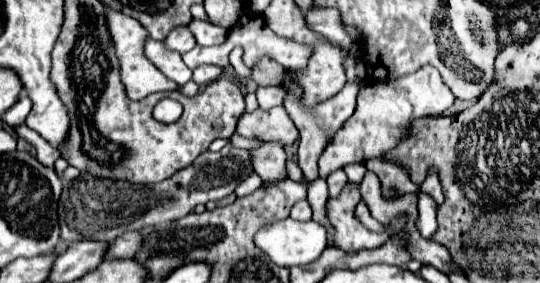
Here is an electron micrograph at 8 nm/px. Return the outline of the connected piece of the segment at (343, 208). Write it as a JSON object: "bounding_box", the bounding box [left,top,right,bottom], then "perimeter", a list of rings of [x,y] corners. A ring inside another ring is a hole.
{"bounding_box":[327,185,391,253],"perimeter":[[[347,185],[337,199],[327,203],[327,217],[331,217],[331,225],[335,229],[335,243],[347,253],[379,247],[389,239],[391,233],[391,229],[385,229],[383,233],[371,233],[355,219],[355,207],[359,199],[359,187]]]}

